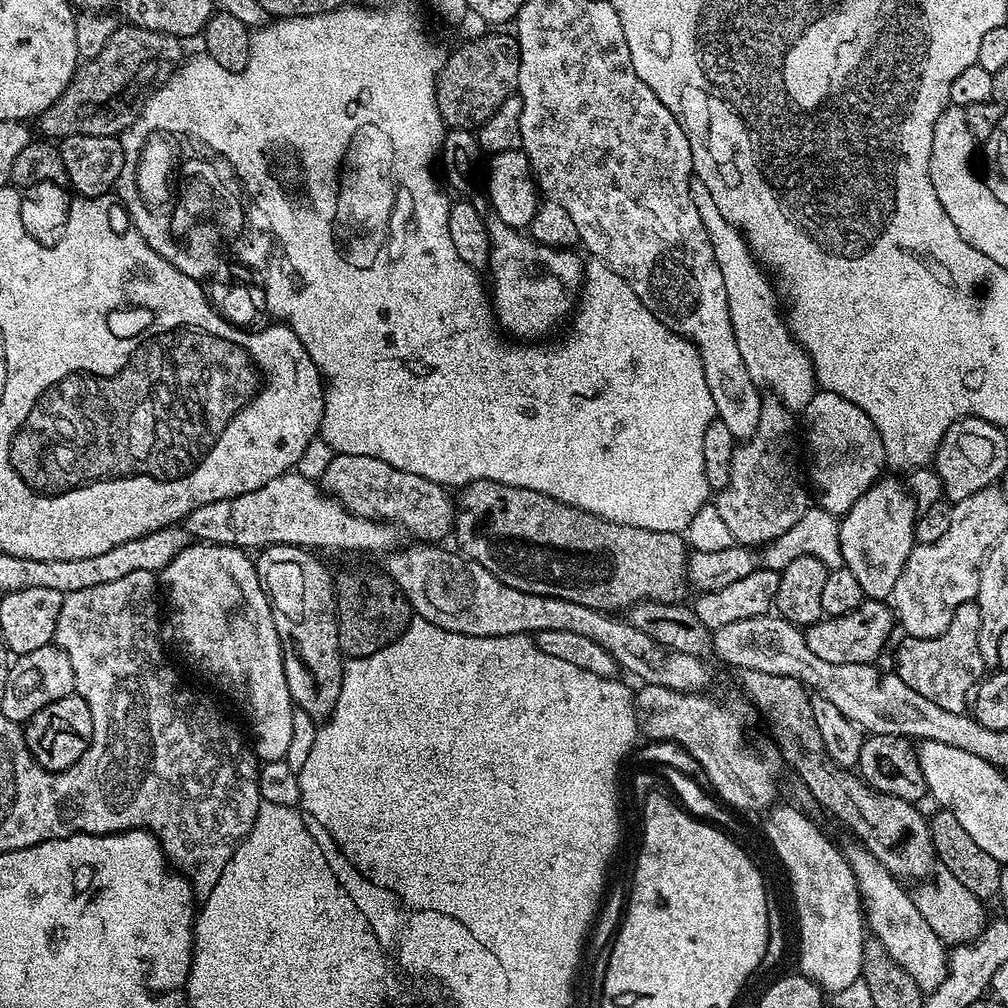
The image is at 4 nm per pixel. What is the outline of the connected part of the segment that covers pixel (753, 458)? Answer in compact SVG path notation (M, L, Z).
M769 399L761 403L758 430L754 430L748 440L737 443L734 462L730 462L730 482L714 497L718 514L726 522L735 543L745 546L765 546L778 539L810 506L809 489L792 457L792 447L798 444L797 417L778 399Z

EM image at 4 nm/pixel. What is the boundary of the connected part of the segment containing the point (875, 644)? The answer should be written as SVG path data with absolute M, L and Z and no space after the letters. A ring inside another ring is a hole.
M865 598L857 608L850 610L850 614L829 616L808 625L803 629L804 641L813 654L818 654L818 658L826 662L870 664L879 661L880 651L888 644L892 624L894 628L894 612L885 601Z

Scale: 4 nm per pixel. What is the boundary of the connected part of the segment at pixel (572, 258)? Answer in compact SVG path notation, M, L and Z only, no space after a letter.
M493 219L487 225L490 245L490 299L499 327L516 338L532 342L552 332L564 315L575 309L584 287L585 261L567 248L538 244L531 235Z

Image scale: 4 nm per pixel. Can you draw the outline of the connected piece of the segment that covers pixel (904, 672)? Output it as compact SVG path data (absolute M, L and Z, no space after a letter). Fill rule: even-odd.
M974 602L958 606L958 610L954 610L954 618L950 618L950 626L946 626L942 634L925 640L913 636L905 639L905 644L896 652L894 671L906 686L910 686L910 690L918 690L922 698L930 698L934 706L942 706L942 710L951 712L964 712L986 672L978 646L981 630L982 614L978 606Z

